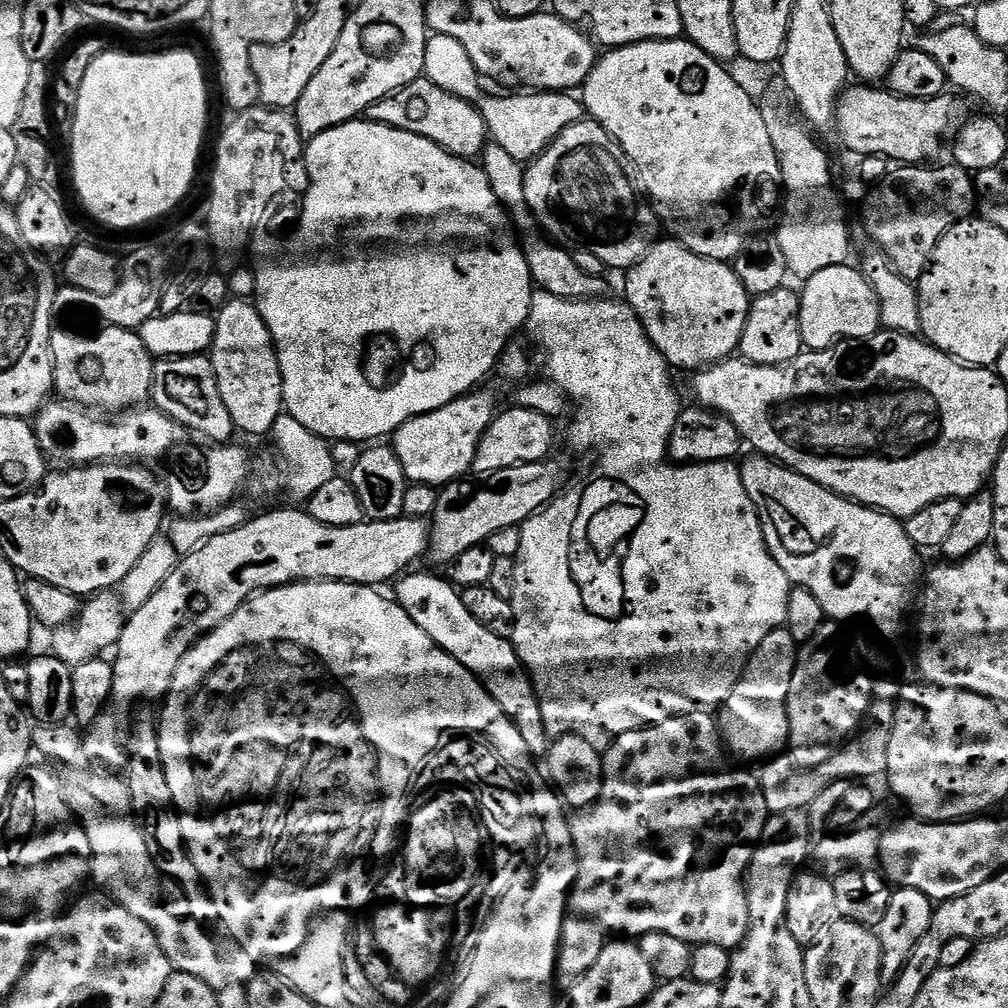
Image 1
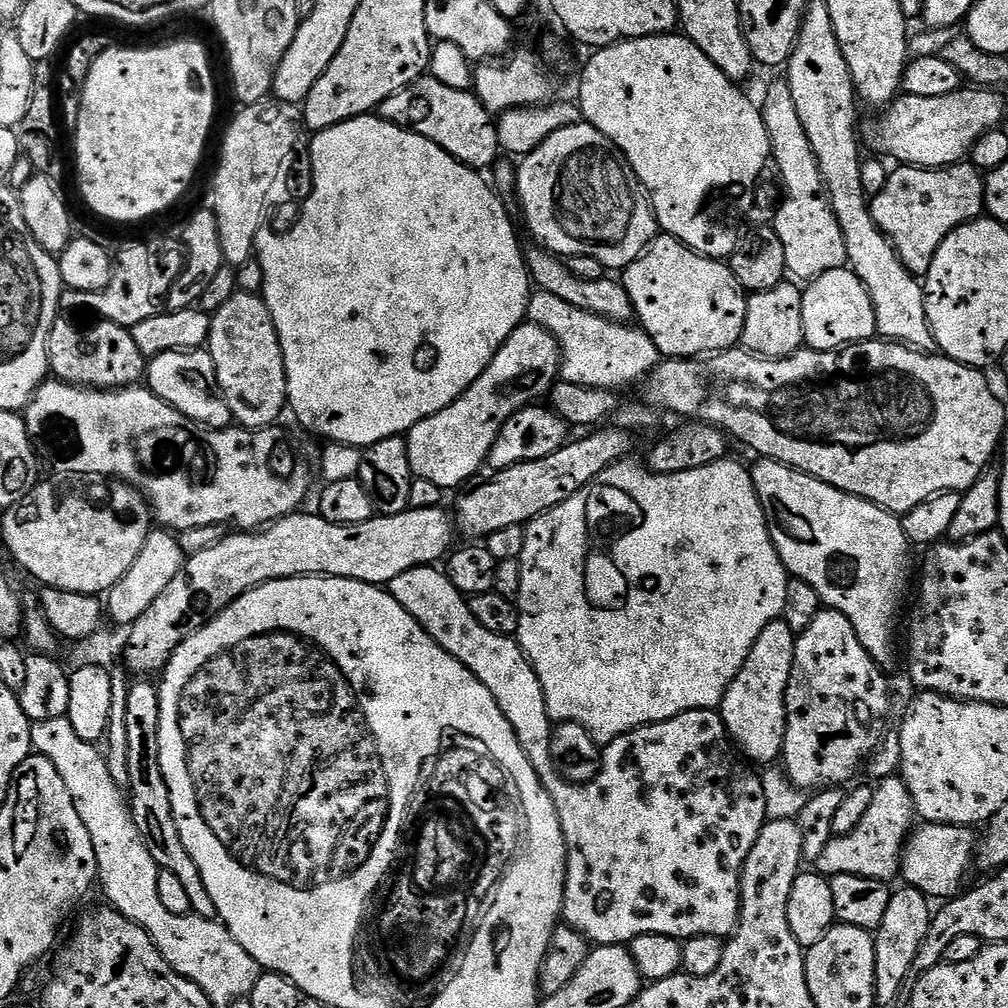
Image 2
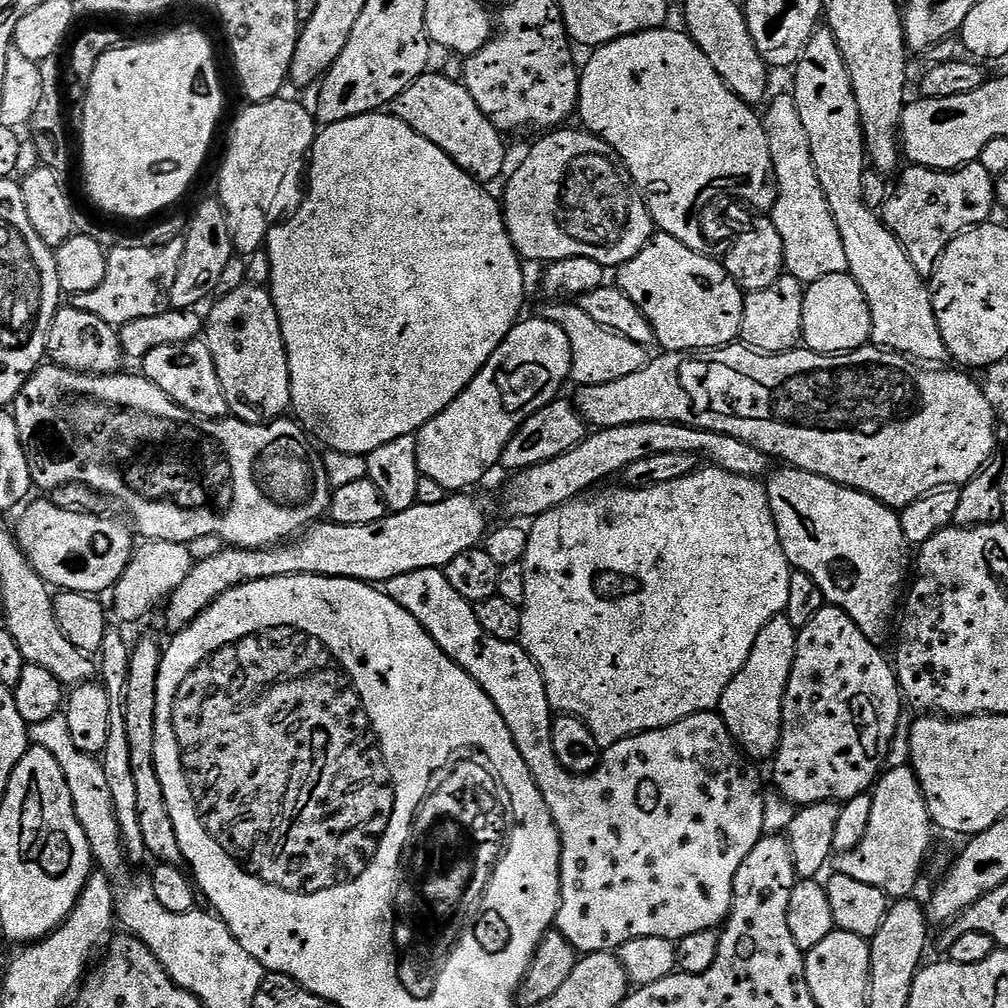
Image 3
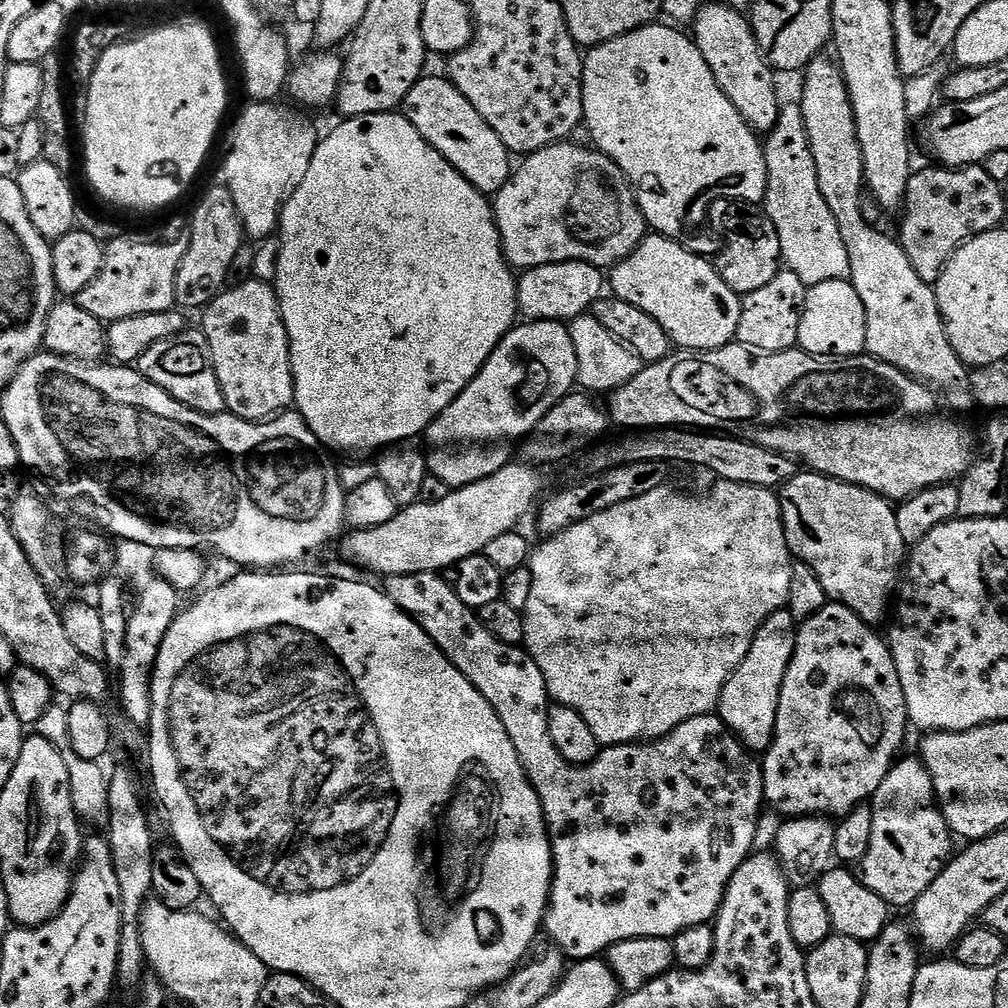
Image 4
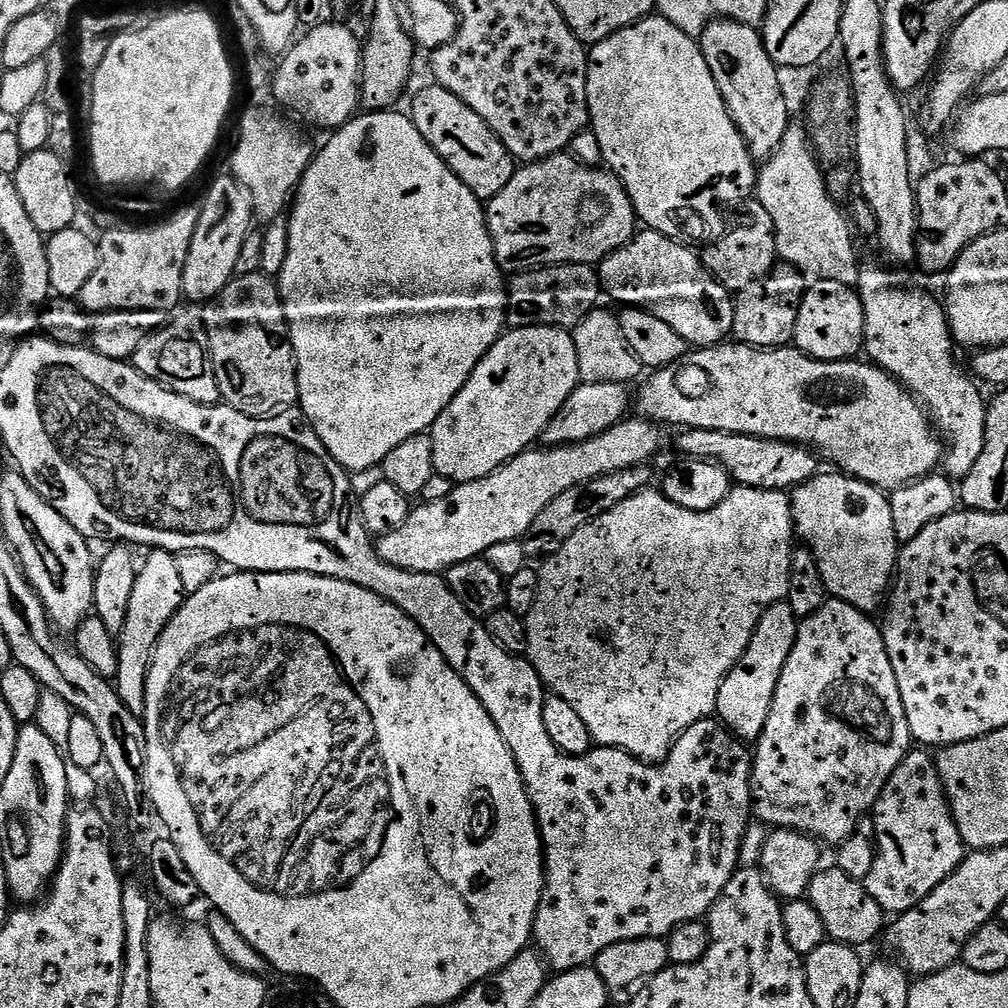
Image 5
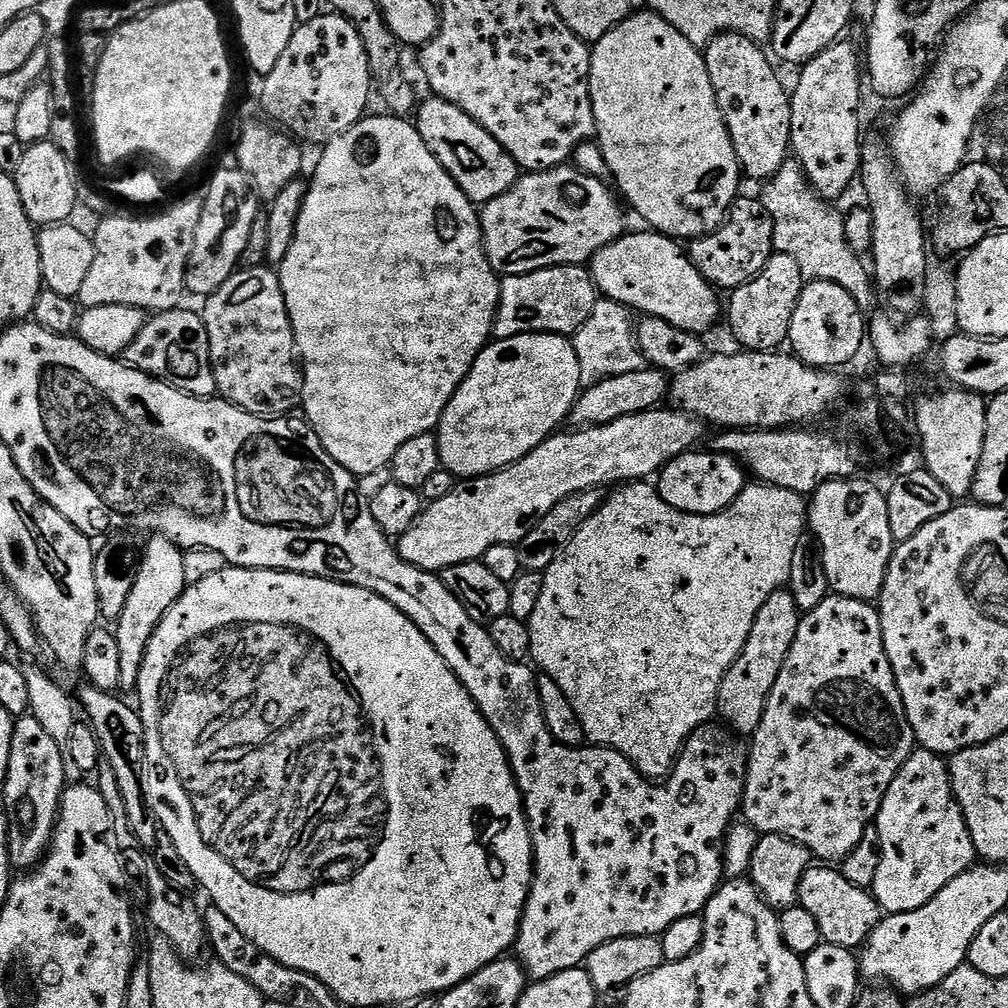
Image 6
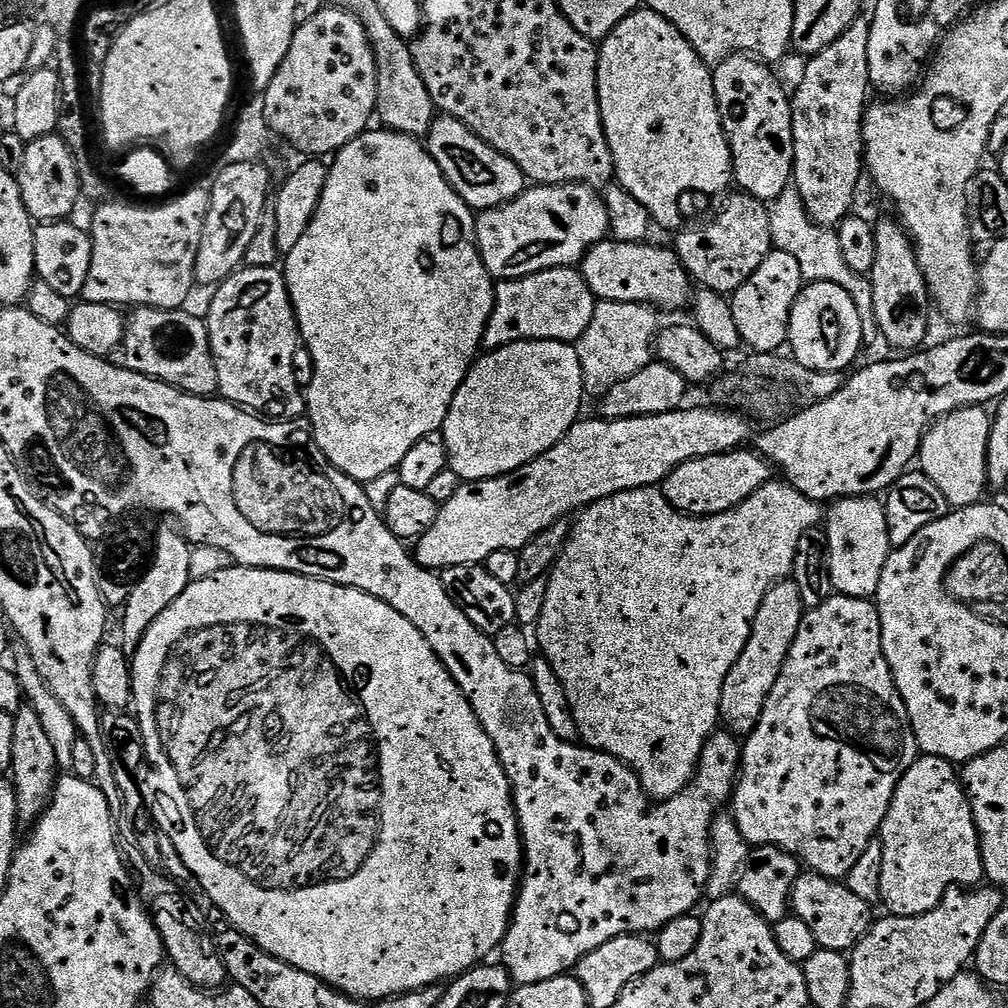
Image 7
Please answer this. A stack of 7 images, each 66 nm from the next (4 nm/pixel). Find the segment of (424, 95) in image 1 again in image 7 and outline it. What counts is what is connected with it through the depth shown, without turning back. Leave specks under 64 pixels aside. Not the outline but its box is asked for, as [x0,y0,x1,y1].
[426,115,526,210]

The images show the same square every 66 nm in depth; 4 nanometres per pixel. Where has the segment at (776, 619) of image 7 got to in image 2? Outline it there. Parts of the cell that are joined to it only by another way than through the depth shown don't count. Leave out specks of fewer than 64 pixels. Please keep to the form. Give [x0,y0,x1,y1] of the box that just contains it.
[718,618,797,765]

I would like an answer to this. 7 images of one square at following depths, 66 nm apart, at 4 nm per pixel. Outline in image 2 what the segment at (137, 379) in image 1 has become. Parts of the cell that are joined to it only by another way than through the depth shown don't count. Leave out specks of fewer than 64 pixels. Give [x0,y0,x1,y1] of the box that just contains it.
[48,318,146,390]

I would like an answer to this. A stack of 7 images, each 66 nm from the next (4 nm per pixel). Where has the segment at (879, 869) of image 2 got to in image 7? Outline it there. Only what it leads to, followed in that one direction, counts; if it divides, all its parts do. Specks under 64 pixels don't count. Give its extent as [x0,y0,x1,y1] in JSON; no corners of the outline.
[878,755,985,916]

